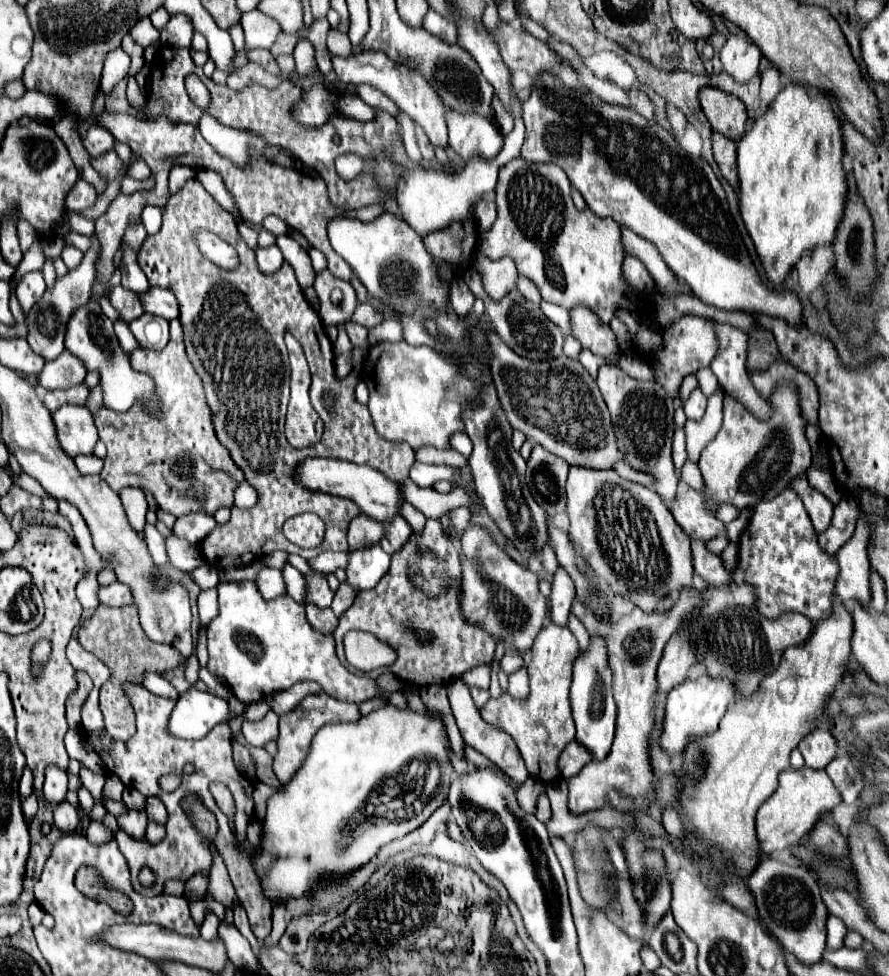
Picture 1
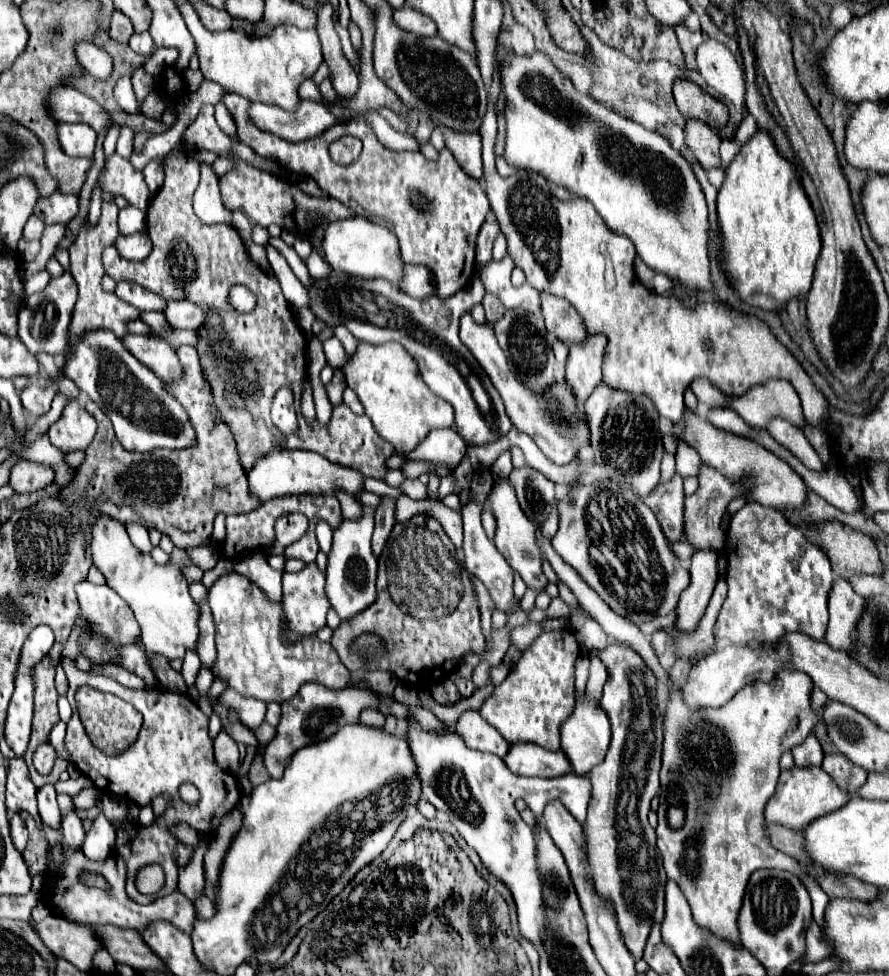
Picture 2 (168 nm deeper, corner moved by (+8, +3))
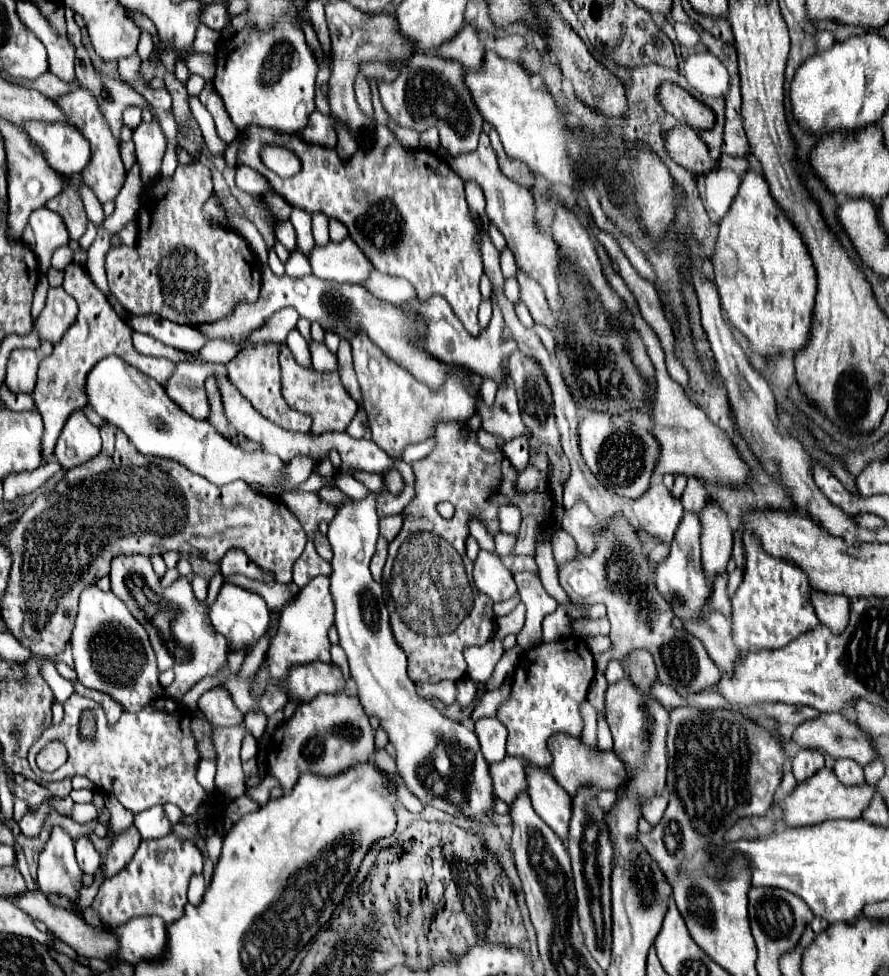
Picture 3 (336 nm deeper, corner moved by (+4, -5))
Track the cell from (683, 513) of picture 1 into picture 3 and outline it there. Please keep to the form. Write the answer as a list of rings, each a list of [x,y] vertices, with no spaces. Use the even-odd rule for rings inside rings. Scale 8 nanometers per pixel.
[[[659,482],[651,484],[643,496],[633,500],[633,514],[645,532],[653,534],[663,544],[669,544],[681,522],[683,506],[671,496],[663,482]]]

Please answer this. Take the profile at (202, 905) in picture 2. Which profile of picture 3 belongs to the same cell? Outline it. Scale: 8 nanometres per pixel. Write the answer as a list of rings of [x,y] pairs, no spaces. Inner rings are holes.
[[[193,876],[191,882],[189,882],[189,892],[187,892],[187,898],[191,904],[199,904],[201,896],[205,894],[205,882],[203,882],[203,876]]]

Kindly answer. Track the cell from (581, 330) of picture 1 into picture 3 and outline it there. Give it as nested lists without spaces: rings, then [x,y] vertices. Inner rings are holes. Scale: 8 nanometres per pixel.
[[[517,268],[517,280],[519,280],[519,288],[521,288],[521,302],[529,308],[533,320],[537,324],[543,324],[547,328],[555,328],[555,316],[547,306],[543,288],[529,276],[525,276],[525,272],[521,272]]]

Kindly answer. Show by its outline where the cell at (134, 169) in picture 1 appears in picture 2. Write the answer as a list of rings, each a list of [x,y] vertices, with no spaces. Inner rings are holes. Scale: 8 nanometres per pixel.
[[[113,154],[105,164],[101,186],[105,192],[125,196],[131,206],[139,208],[141,212],[147,212],[147,204],[151,198],[149,188],[143,180],[143,172],[135,170],[129,160]]]

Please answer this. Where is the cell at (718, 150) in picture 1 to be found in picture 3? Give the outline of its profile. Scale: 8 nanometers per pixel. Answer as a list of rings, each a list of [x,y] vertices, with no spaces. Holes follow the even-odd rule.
[[[679,124],[677,128],[673,128],[665,136],[665,148],[673,162],[677,162],[679,166],[693,174],[707,174],[715,168],[715,162],[709,158],[705,142],[689,126]]]

